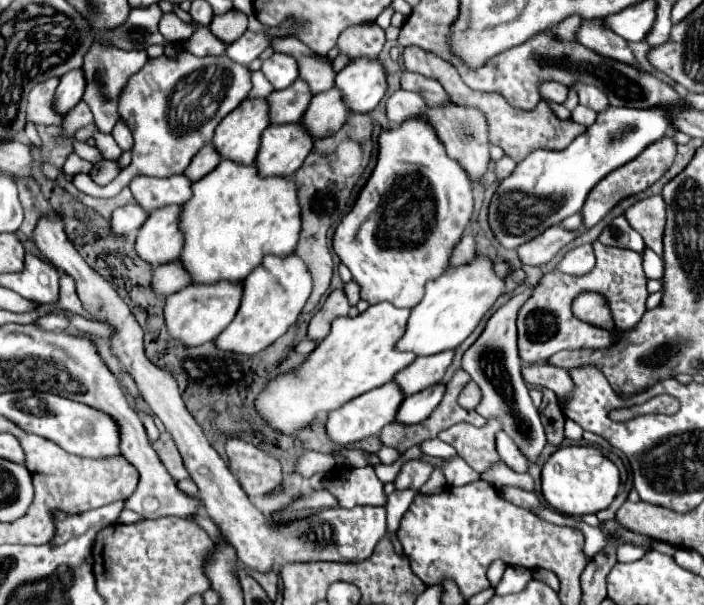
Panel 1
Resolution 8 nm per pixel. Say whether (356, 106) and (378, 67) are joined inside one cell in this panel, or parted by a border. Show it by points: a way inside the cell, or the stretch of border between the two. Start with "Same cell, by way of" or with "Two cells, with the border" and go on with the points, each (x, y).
Same cell, by way of (364, 87)

